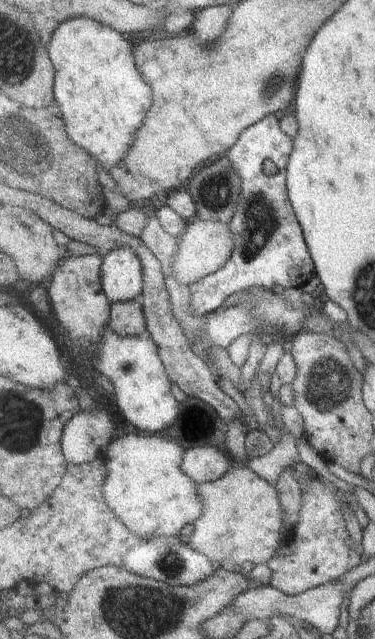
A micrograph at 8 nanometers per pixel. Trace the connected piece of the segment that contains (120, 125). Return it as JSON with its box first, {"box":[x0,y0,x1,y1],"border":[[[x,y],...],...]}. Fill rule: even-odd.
{"box":[49,17,153,174],"border":[[[74,17],[57,28],[57,36],[53,36],[49,54],[53,56],[53,64],[57,64],[57,102],[63,110],[63,120],[67,124],[71,140],[85,149],[92,156],[97,168],[100,167],[107,174],[123,167],[138,131],[144,126],[153,106],[153,90],[151,85],[143,82],[144,77],[135,66],[131,44],[117,29],[109,25],[89,17]]]}

